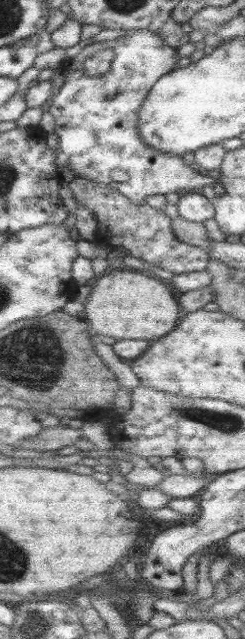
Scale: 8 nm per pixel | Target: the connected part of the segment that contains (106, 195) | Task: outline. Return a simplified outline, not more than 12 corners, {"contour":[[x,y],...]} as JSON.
{"contour":[[89,179],[67,185],[95,218],[94,244],[179,275],[207,252],[146,203]]}

